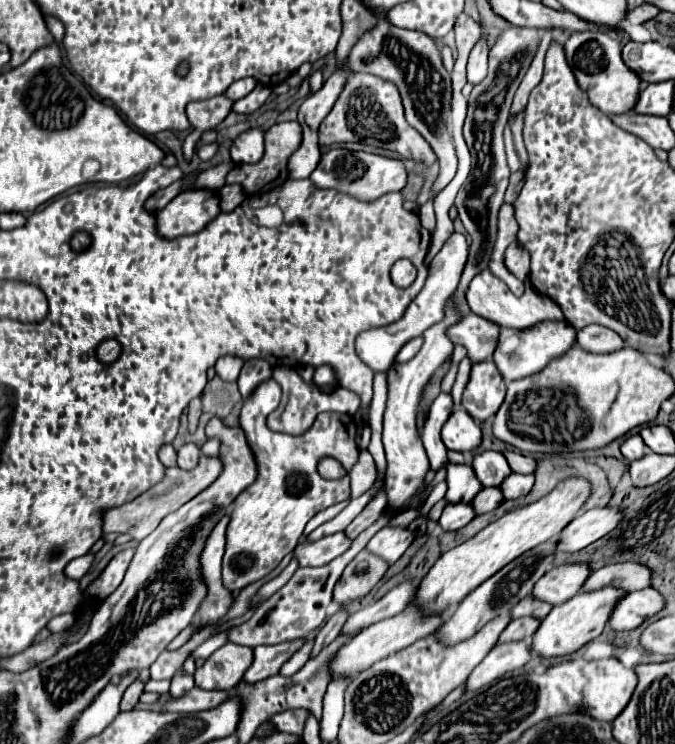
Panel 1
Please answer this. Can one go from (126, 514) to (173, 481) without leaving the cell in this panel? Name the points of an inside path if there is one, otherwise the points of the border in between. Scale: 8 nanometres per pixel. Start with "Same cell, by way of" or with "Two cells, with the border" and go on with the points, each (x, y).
Same cell, by way of (155, 502)

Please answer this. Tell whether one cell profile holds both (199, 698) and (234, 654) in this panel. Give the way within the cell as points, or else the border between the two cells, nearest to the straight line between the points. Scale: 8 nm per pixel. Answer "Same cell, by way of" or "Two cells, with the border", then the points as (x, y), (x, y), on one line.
Two cells, with the border (194, 686), (206, 690), (216, 689), (225, 690), (229, 692)

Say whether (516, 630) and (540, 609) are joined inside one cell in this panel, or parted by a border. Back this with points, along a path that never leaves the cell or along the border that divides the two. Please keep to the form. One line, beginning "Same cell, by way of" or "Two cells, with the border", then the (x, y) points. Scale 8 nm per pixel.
Two cells, with the border (510, 621), (516, 621), (517, 619), (529, 616), (538, 619), (540, 622)

